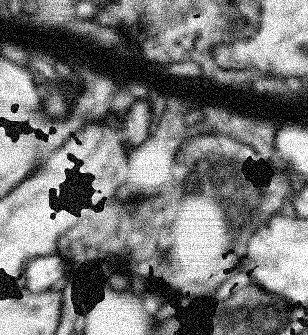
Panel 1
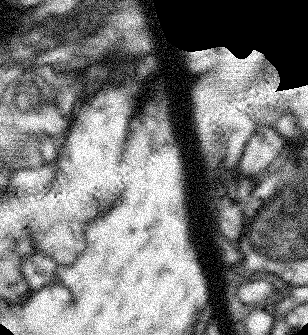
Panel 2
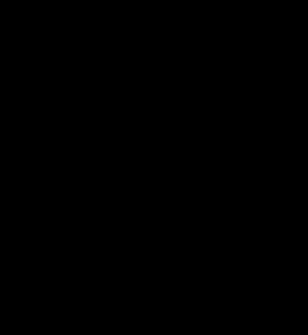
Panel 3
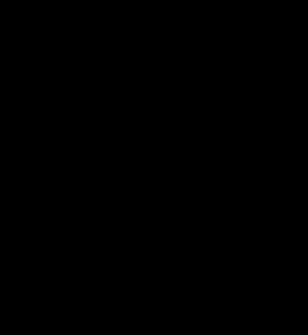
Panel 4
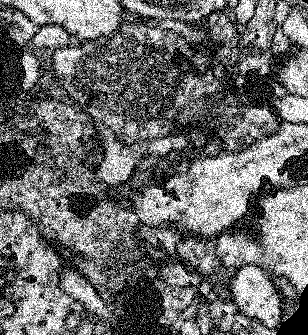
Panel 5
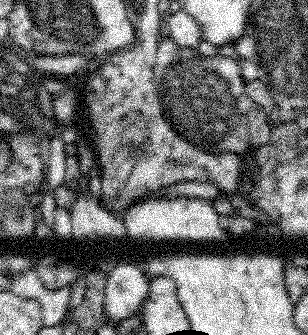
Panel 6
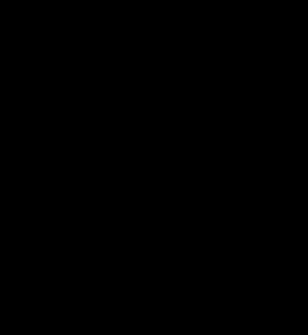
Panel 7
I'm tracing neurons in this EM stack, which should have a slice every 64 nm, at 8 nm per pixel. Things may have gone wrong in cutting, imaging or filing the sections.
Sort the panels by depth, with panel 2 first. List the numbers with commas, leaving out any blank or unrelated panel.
2, 6, 5, 1

